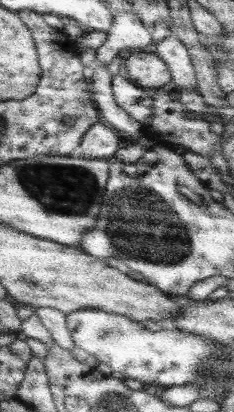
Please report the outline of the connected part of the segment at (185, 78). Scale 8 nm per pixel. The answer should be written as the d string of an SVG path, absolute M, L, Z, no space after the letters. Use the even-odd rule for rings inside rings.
M172 34L154 42L154 54L164 62L178 89L196 89L195 76L186 47Z

